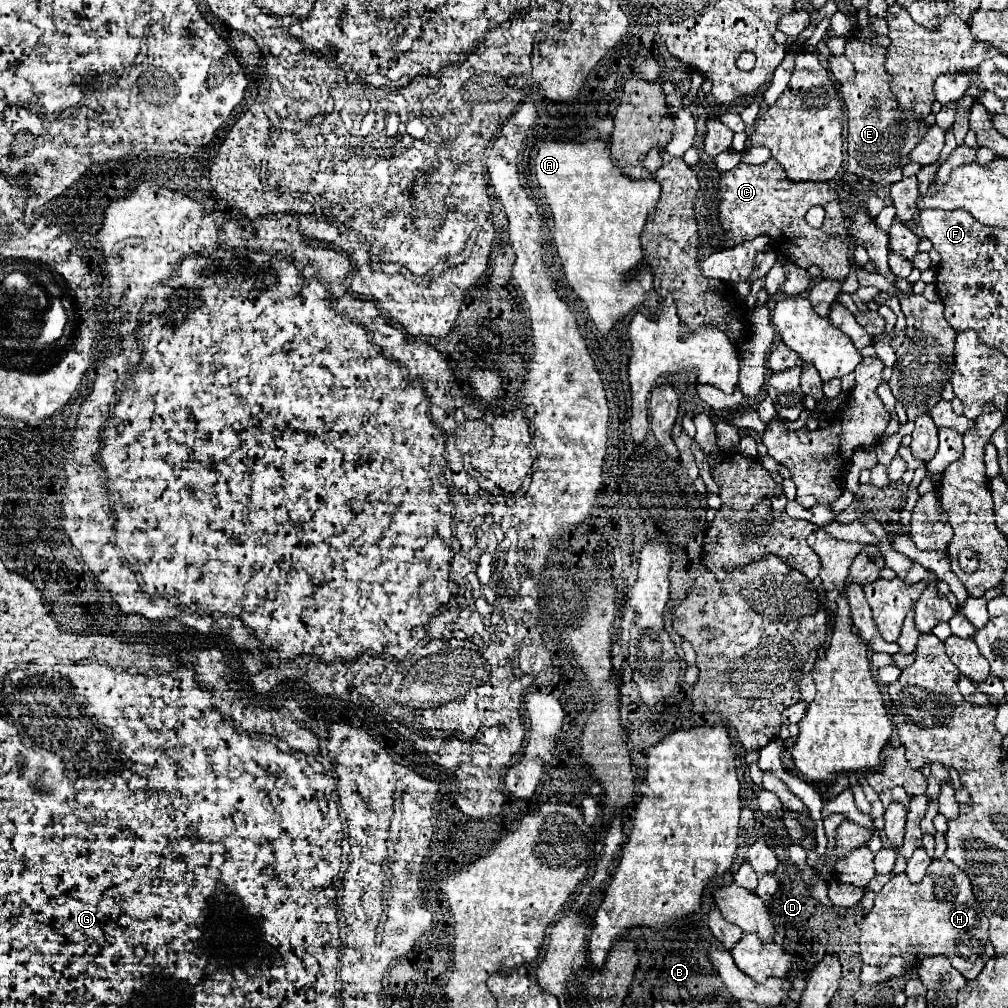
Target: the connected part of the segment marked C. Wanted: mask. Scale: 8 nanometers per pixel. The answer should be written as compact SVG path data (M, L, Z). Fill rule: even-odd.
M774 159L762 165L738 163L734 169L722 175L720 221L726 231L728 245L736 245L754 239L760 233L768 233L772 243L780 247L776 251L788 253L800 267L818 265L824 273L824 279L845 280L850 273L848 235L838 195L826 183L792 183ZM814 205L822 205L826 211L826 221L820 229L814 229L804 221L806 211Z

